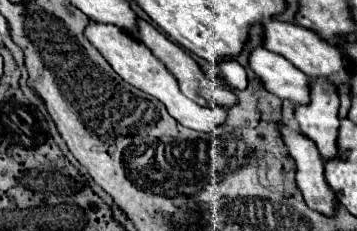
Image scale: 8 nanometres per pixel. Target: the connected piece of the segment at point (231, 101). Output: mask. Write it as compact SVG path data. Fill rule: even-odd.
M138 20L138 38L156 54L156 58L160 58L160 60L168 66L170 72L174 72L174 76L178 78L178 84L180 84L182 92L184 92L190 100L194 100L196 104L200 104L200 106L222 106L222 108L232 108L232 106L238 102L234 90L232 90L228 84L224 84L222 80L210 78L210 76L200 68L200 64L198 64L180 44L172 42L168 36L160 34L154 26L150 26L150 24L144 22L144 20Z

